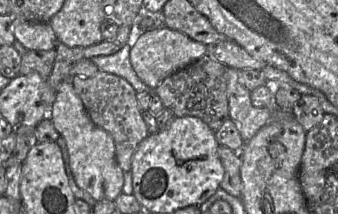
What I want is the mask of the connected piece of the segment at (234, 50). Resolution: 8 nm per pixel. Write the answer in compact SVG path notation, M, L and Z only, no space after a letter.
M223 40L217 43L206 45L206 55L213 60L217 60L227 67L237 70L254 69L262 70L267 66L250 55L244 48L232 40Z

